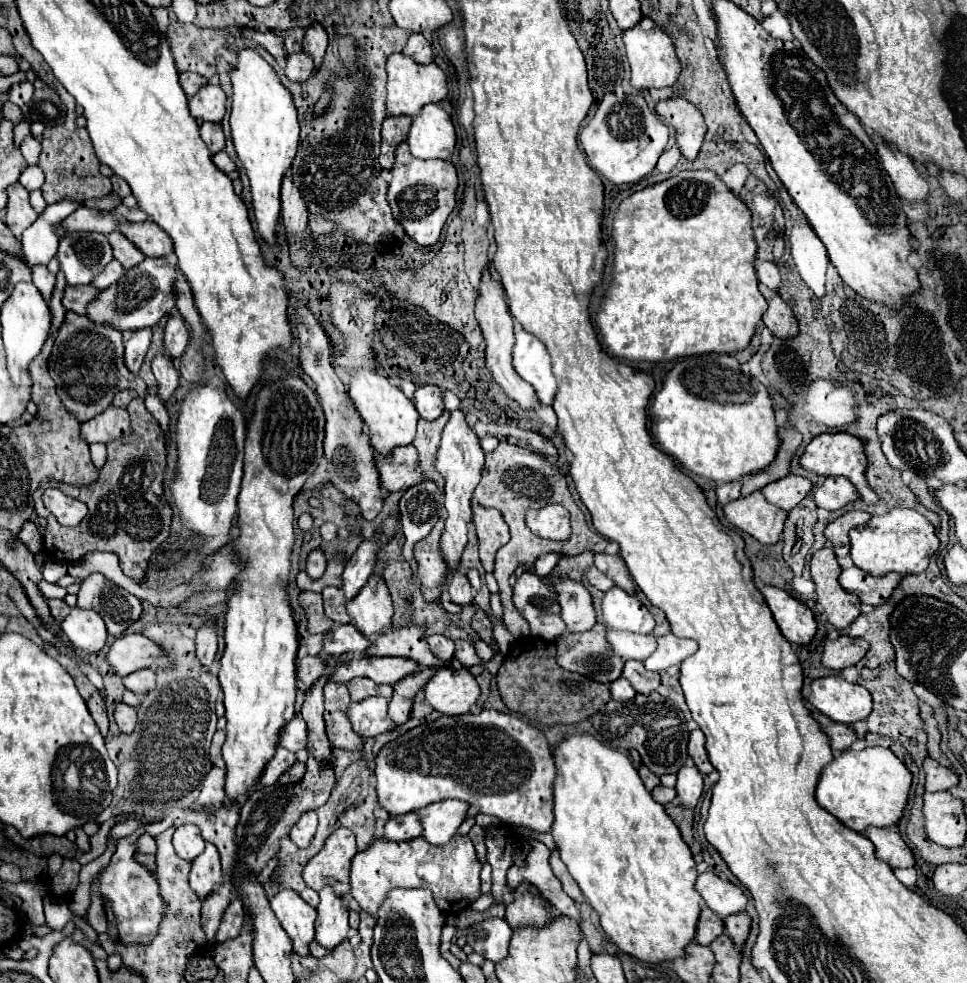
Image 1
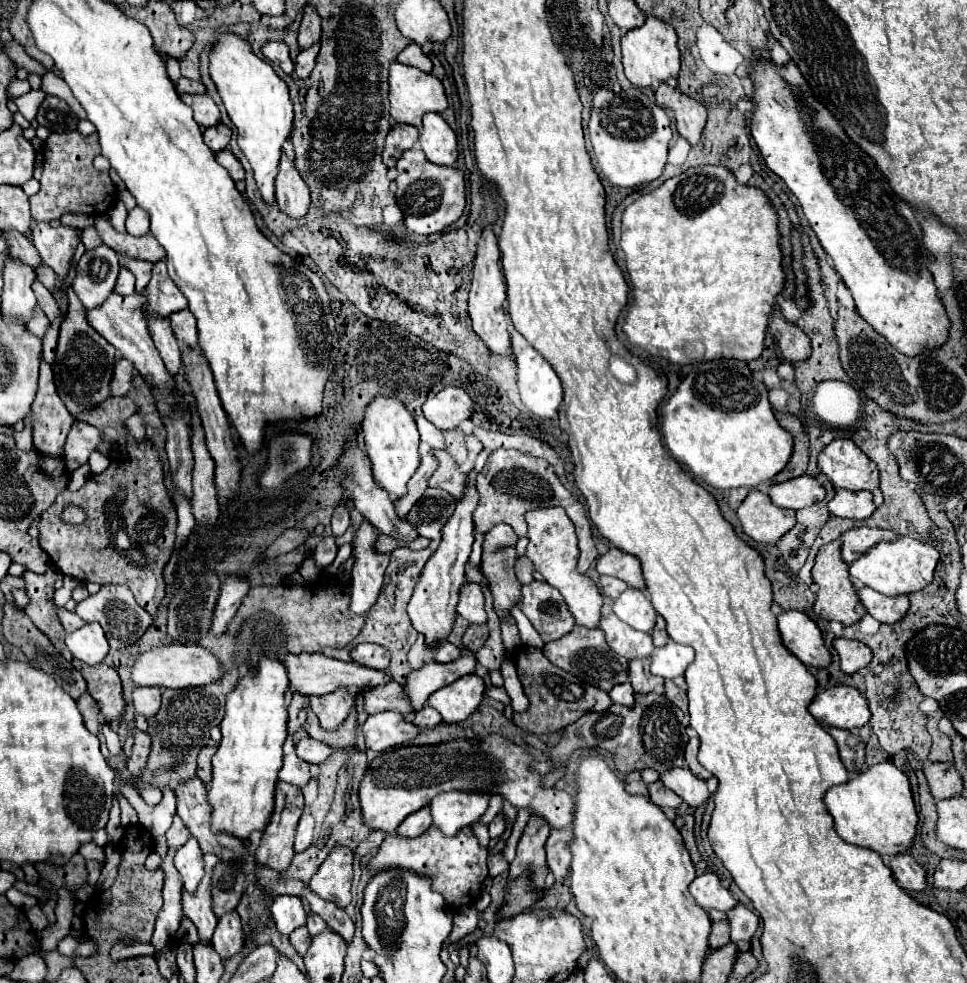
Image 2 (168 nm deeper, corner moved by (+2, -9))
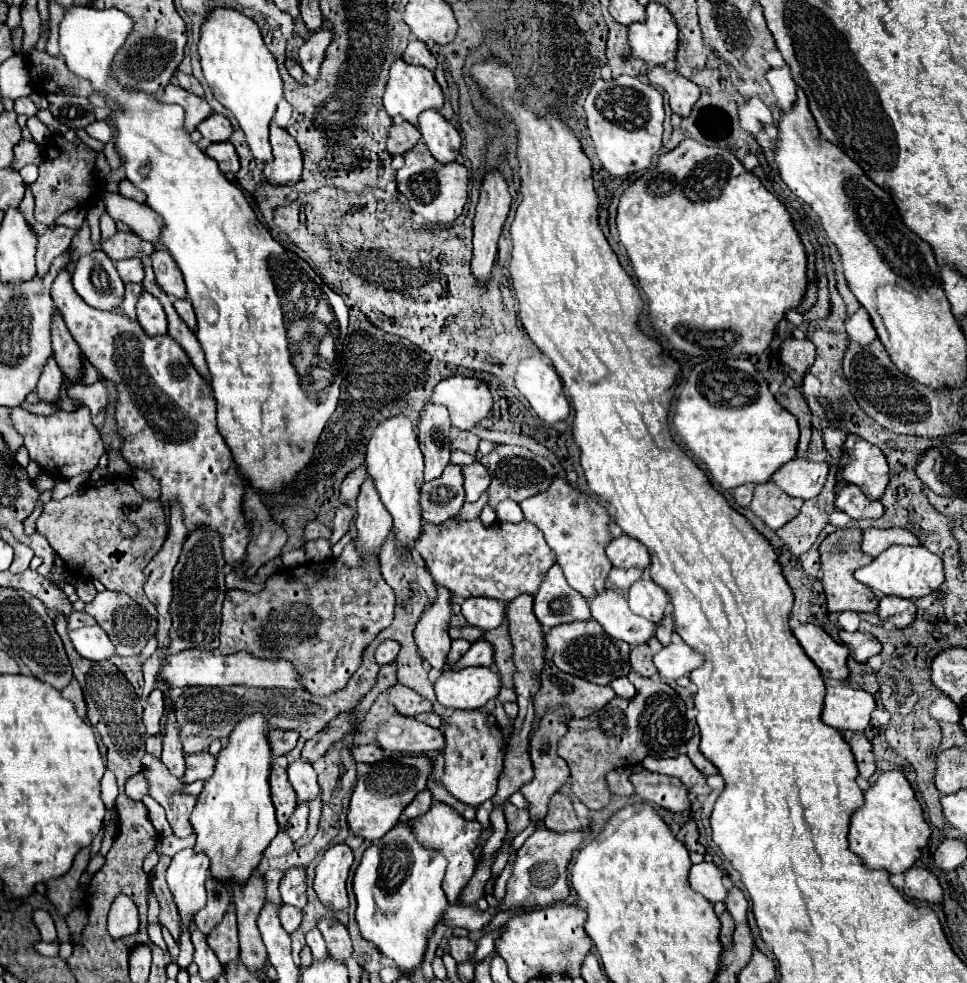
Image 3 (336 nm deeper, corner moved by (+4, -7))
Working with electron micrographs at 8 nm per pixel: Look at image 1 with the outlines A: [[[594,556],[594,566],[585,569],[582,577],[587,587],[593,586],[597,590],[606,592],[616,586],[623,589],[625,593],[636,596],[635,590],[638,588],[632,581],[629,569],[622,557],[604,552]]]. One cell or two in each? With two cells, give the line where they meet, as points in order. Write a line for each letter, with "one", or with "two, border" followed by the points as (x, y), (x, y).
A: two, border (594, 566), (608, 576), (614, 585)

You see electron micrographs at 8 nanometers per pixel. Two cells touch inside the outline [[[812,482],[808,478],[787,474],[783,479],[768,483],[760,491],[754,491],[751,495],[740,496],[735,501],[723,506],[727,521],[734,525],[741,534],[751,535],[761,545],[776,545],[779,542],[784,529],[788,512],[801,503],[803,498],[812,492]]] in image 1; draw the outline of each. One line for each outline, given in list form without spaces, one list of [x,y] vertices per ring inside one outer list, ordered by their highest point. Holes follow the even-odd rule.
[[[787,474],[783,479],[768,483],[761,494],[770,505],[779,507],[782,511],[790,512],[803,498],[812,492],[812,482],[808,478]]]
[[[760,491],[740,496],[723,506],[727,521],[741,534],[751,535],[761,545],[776,545],[784,529],[788,512],[770,505]]]

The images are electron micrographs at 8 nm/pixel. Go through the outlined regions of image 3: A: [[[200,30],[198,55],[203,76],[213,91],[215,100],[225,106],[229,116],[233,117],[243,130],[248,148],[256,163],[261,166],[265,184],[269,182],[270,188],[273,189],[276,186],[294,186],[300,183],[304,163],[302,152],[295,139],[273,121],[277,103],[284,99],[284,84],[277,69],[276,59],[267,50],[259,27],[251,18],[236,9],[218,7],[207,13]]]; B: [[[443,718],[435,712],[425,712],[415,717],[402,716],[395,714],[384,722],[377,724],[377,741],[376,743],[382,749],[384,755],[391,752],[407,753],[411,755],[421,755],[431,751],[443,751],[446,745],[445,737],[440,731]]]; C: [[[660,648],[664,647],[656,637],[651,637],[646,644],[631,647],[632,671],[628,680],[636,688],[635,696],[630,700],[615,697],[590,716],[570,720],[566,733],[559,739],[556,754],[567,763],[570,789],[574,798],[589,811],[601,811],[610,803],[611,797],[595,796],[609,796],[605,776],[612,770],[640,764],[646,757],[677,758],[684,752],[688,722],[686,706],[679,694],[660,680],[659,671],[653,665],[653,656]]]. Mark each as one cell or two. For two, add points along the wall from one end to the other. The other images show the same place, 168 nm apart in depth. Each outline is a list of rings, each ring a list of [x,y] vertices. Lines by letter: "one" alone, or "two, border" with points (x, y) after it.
A: two, border (272, 120), (269, 125), (269, 143), (273, 158), (270, 162), (264, 163), (261, 166)
B: two, border (413, 717), (426, 723), (439, 729)
C: two, border (632, 671), (645, 677), (659, 680)

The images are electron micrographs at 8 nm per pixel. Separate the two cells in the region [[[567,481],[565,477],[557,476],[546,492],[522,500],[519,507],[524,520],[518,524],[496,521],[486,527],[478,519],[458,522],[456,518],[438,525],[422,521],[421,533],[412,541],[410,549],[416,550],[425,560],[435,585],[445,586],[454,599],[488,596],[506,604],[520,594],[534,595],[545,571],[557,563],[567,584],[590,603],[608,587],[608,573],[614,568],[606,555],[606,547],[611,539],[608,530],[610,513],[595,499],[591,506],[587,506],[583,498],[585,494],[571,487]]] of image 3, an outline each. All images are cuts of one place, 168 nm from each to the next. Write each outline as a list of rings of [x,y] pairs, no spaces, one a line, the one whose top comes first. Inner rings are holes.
[[[557,476],[550,484],[550,488],[539,494],[538,496],[532,496],[519,503],[519,507],[523,511],[523,517],[525,521],[539,528],[544,536],[545,542],[553,553],[555,554],[556,563],[560,566],[563,576],[567,584],[573,588],[573,590],[579,592],[583,596],[584,600],[588,603],[595,599],[595,596],[602,594],[604,589],[608,587],[608,573],[613,569],[613,565],[606,555],[606,547],[610,542],[610,530],[608,530],[610,524],[610,513],[604,505],[598,503],[593,499],[593,504],[587,506],[585,502],[585,494],[578,489],[574,489],[567,482],[563,476]]]
[[[454,518],[438,525],[422,521],[421,533],[412,541],[410,549],[416,550],[425,560],[435,585],[445,586],[458,600],[488,596],[506,604],[520,594],[534,595],[545,571],[556,564],[555,554],[548,547],[539,528],[525,519],[518,524],[496,521],[488,527],[478,519],[458,522]]]

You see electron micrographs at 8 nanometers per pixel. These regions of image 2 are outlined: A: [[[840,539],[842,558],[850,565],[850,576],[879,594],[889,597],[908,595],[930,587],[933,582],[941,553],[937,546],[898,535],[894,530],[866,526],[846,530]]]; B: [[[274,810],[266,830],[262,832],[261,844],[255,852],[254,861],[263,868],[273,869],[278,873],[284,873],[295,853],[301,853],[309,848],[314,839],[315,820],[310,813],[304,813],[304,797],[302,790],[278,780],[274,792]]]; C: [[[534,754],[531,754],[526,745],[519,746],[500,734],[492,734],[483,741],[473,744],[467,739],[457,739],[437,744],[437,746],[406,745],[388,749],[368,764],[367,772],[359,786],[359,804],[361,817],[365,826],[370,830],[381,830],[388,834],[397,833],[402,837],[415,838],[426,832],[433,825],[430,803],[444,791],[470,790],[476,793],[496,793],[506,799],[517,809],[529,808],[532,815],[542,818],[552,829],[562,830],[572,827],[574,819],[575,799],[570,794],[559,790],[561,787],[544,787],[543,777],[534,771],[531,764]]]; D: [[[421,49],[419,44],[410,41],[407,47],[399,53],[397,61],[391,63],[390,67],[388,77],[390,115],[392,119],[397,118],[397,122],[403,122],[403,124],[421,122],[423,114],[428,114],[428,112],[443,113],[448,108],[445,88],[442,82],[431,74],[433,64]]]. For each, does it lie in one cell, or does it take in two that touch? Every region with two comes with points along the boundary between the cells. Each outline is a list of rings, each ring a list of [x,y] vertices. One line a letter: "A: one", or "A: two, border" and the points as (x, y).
A: two, border (900, 535), (897, 539), (878, 541), (850, 565)
B: two, border (304, 813), (297, 822), (293, 838), (293, 848), (296, 852)
C: two, border (429, 805), (411, 813), (396, 828), (396, 832)
D: two, border (396, 62), (400, 61), (430, 73)

